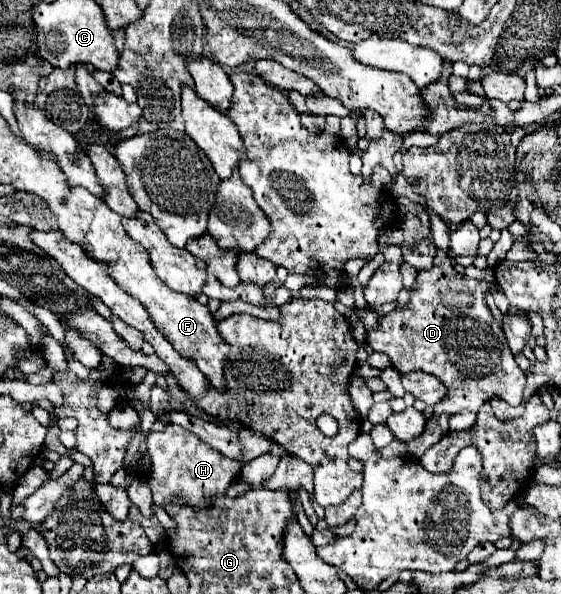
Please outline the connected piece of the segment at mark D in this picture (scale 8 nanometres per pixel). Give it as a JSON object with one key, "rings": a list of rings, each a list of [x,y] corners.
{"rings":[[[437,249],[433,267],[429,271],[419,271],[409,303],[381,317],[377,323],[377,329],[371,329],[367,333],[367,343],[371,345],[371,349],[385,353],[393,369],[397,369],[399,373],[411,373],[411,371],[431,373],[449,387],[449,395],[439,405],[435,405],[437,415],[441,415],[443,411],[453,415],[461,409],[479,411],[479,407],[491,399],[491,387],[503,387],[501,383],[495,385],[497,383],[495,379],[503,379],[501,371],[505,371],[505,357],[501,355],[505,353],[509,355],[509,351],[503,351],[507,349],[507,339],[503,337],[499,323],[495,321],[489,307],[485,305],[485,293],[489,289],[491,289],[491,283],[487,281],[477,281],[465,275],[459,275],[453,269],[449,255]]]}

